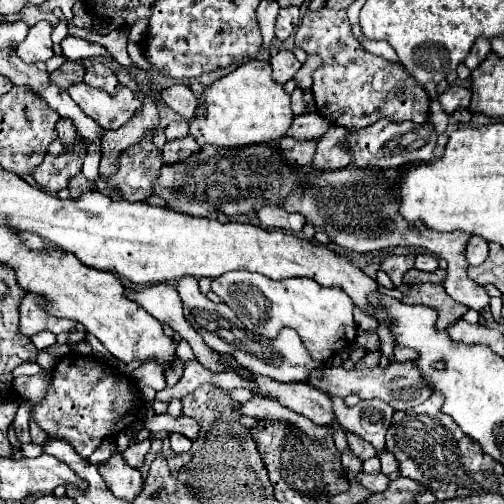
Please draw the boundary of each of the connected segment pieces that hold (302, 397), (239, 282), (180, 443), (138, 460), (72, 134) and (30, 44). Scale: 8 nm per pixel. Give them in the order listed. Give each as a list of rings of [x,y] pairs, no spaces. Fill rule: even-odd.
[[[254,374],[250,378],[254,378],[256,386],[264,394],[278,400],[282,406],[310,418],[314,424],[332,426],[334,422],[338,422],[332,410],[332,400],[324,396],[324,392],[316,392],[316,388],[308,388],[308,384],[302,384],[302,382],[282,384],[272,378],[254,376]]]
[[[226,272],[212,280],[212,292],[216,292],[222,302],[234,310],[248,332],[256,332],[268,340],[274,340],[286,326],[296,330],[314,362],[322,364],[344,346],[350,348],[354,344],[354,304],[348,300],[348,294],[340,292],[340,288],[324,288],[308,278],[288,278],[276,282],[262,274]]]
[[[170,434],[170,446],[172,446],[172,450],[174,450],[176,454],[184,454],[184,452],[190,450],[192,440],[188,440],[188,438],[180,436],[180,434]]]
[[[142,440],[142,442],[136,442],[136,444],[130,444],[124,452],[122,452],[122,458],[126,460],[128,466],[142,466],[144,464],[144,456],[146,452],[150,450],[150,440]]]
[[[62,118],[60,122],[58,122],[58,136],[60,136],[60,140],[64,142],[64,144],[74,144],[76,142],[76,128],[74,128],[74,124],[70,122],[70,120],[66,120],[66,118]]]
[[[36,22],[28,36],[24,38],[22,44],[16,46],[16,54],[26,62],[26,64],[32,64],[32,62],[46,62],[54,52],[52,52],[52,40],[50,40],[50,32],[52,32],[52,26],[48,22]]]

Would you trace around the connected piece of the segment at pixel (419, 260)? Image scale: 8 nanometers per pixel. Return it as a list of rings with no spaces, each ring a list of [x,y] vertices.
[[[420,254],[416,256],[416,268],[424,272],[432,272],[438,268],[438,260],[432,254]]]

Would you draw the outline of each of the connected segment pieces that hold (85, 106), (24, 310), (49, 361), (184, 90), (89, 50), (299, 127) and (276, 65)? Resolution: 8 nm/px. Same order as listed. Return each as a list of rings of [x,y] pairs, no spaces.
[[[78,82],[68,88],[68,94],[84,110],[84,114],[94,118],[102,128],[120,128],[136,114],[136,110],[140,110],[140,102],[128,88],[120,88],[116,98],[112,98],[106,92]]]
[[[26,294],[26,298],[20,304],[20,332],[26,336],[34,336],[42,330],[50,330],[54,334],[70,332],[76,326],[72,320],[56,318],[44,310],[44,302],[36,294]]]
[[[46,349],[39,351],[37,364],[46,371],[52,370],[56,363],[56,357]]]
[[[174,84],[170,88],[162,90],[162,100],[182,118],[190,120],[194,116],[194,110],[198,106],[192,90],[186,84]]]
[[[66,34],[66,38],[62,40],[62,52],[68,60],[76,60],[76,58],[92,58],[92,56],[104,56],[104,58],[110,58],[108,50],[104,46],[96,46],[94,42],[90,40],[84,40],[84,38],[78,38],[74,34]]]
[[[316,112],[294,116],[292,126],[288,128],[288,136],[298,140],[318,140],[328,130],[328,120],[324,120]]]
[[[282,48],[282,50],[276,52],[276,54],[272,54],[272,56],[268,58],[268,62],[270,62],[270,66],[272,66],[272,78],[274,78],[278,84],[284,84],[284,82],[292,80],[292,76],[296,74],[296,70],[302,66],[302,64],[296,60],[296,56],[294,56],[290,50],[286,50],[286,48]]]

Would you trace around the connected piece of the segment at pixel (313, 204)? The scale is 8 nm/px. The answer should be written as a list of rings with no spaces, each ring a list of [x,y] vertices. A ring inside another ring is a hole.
[[[344,168],[344,170],[328,170],[322,176],[318,176],[316,180],[316,188],[312,188],[312,192],[308,192],[308,196],[292,196],[292,200],[288,200],[288,204],[284,204],[284,208],[288,212],[300,212],[308,224],[312,224],[318,232],[326,232],[330,236],[330,240],[342,248],[354,250],[354,252],[374,252],[374,250],[382,250],[382,248],[392,248],[392,246],[422,246],[438,256],[442,256],[448,262],[448,270],[446,270],[446,278],[442,280],[444,290],[460,304],[466,304],[472,310],[484,310],[490,302],[488,294],[484,292],[484,288],[476,282],[472,282],[466,276],[466,268],[468,262],[464,260],[464,244],[468,242],[470,236],[464,236],[464,232],[432,232],[428,228],[424,228],[424,224],[408,224],[402,216],[396,216],[396,204],[392,204],[388,200],[388,182],[392,182],[398,176],[400,168],[392,168],[392,170],[370,170],[370,168]],[[378,174],[384,176],[384,180],[378,178]]]

